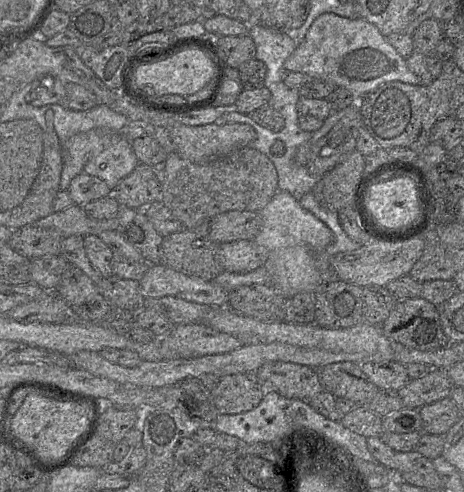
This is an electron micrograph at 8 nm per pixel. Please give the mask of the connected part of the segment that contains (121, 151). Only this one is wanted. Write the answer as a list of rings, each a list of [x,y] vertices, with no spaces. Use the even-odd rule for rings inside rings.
[[[120,136],[92,157],[83,167],[83,172],[100,178],[114,191],[121,179],[139,163],[131,141]]]

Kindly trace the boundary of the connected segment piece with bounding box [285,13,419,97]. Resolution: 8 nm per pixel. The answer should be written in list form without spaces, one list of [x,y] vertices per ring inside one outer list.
[[[324,13],[315,19],[303,40],[286,59],[286,72],[299,72],[311,79],[327,81],[359,97],[387,82],[419,84],[418,77],[409,70],[406,59],[375,25],[363,18],[349,19],[334,13]]]

